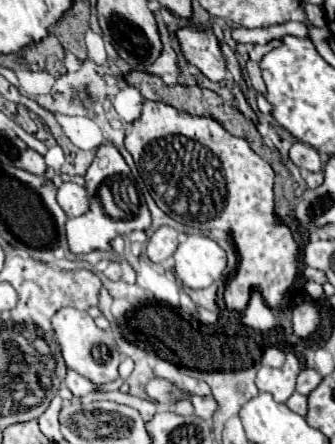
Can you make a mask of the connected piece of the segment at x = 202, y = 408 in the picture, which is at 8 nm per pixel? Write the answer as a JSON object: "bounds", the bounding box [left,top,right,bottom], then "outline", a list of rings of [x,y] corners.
{"bounds":[189,396,219,418],"outline":[[[193,396],[189,400],[193,402],[195,414],[201,416],[201,418],[211,418],[215,414],[215,410],[219,408],[219,404],[217,404],[217,400],[213,396]]]}

